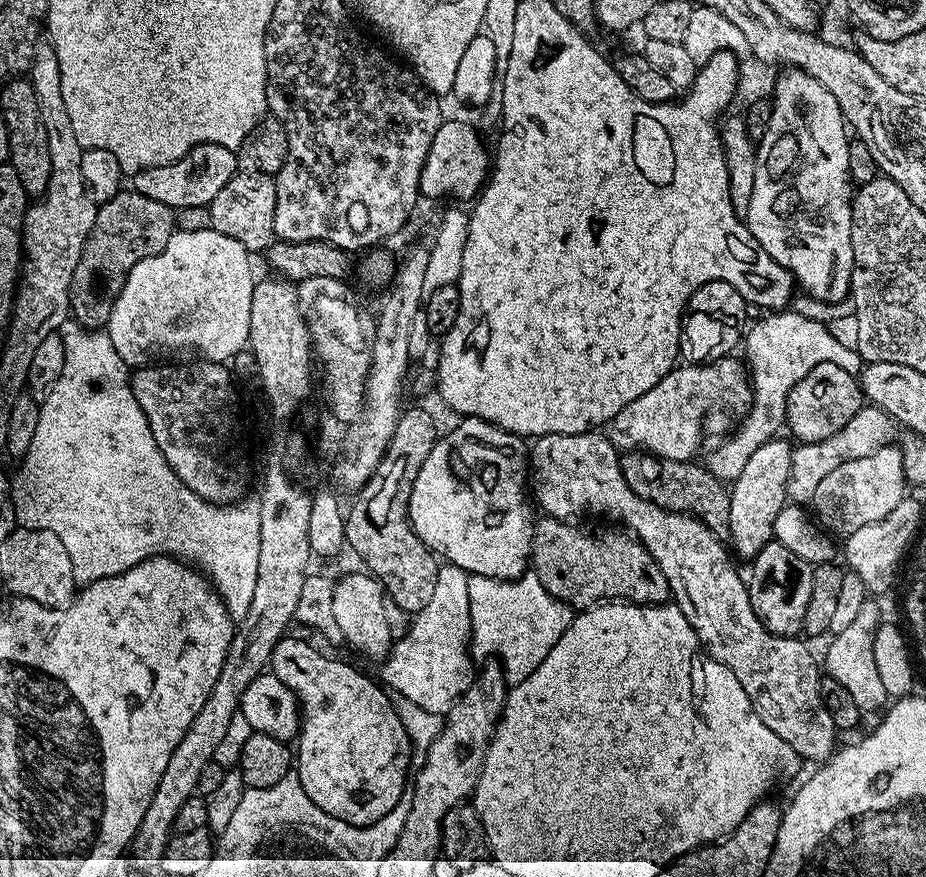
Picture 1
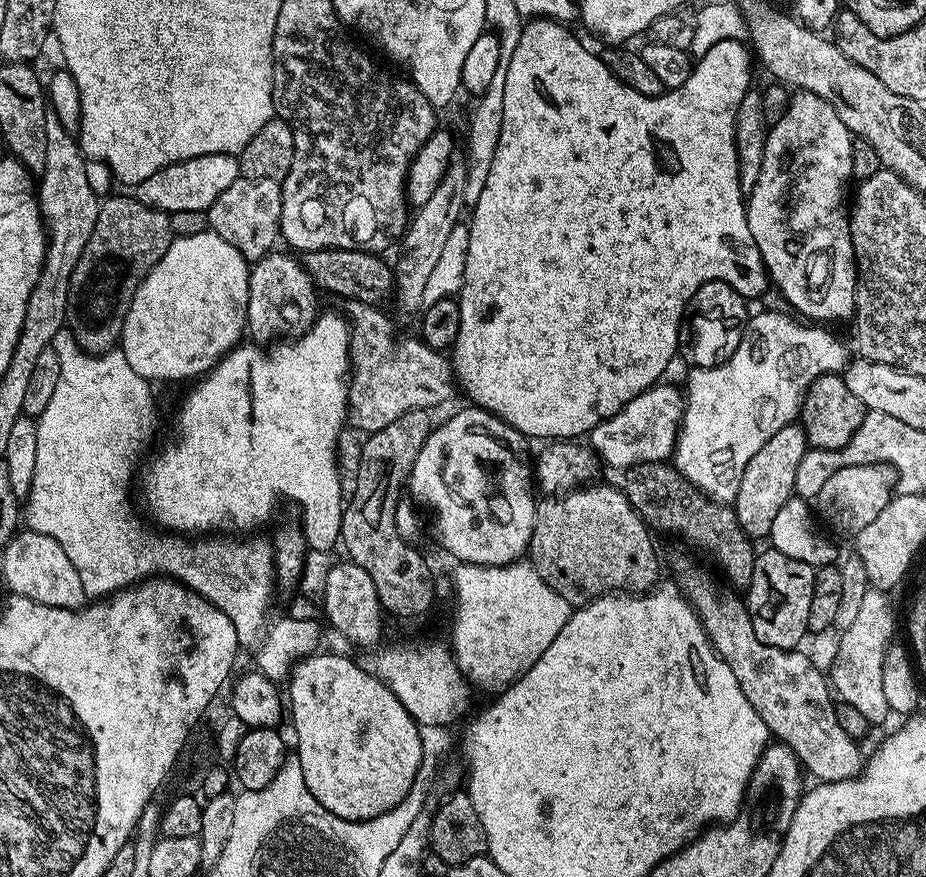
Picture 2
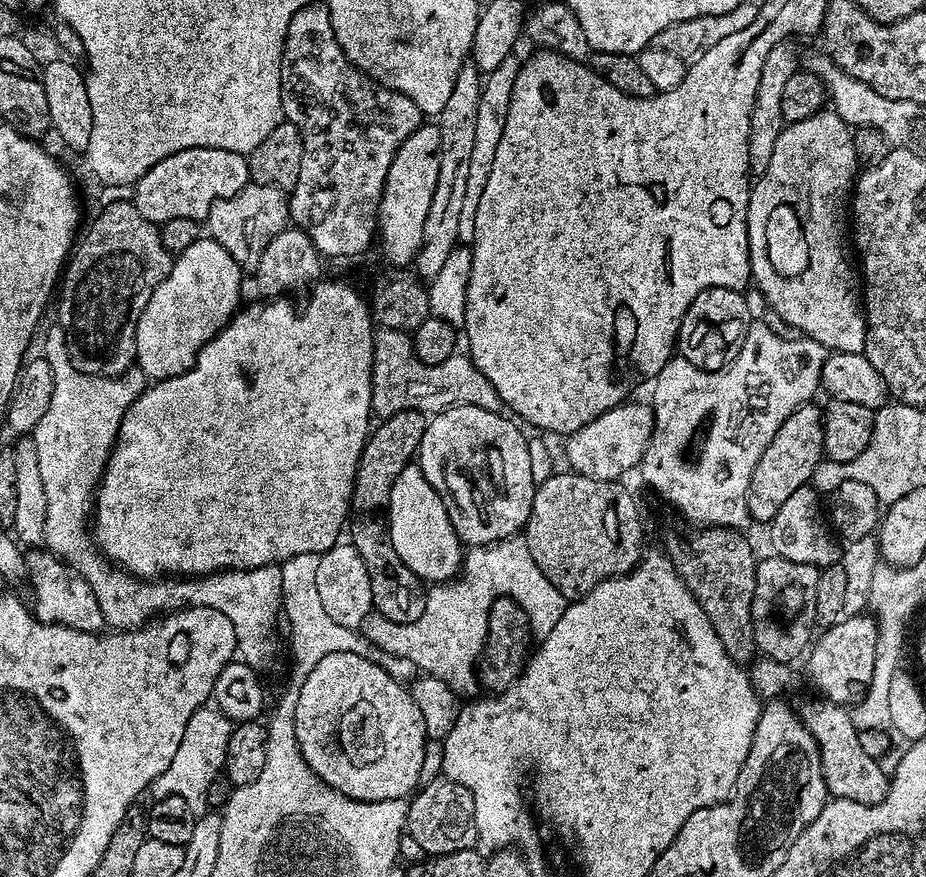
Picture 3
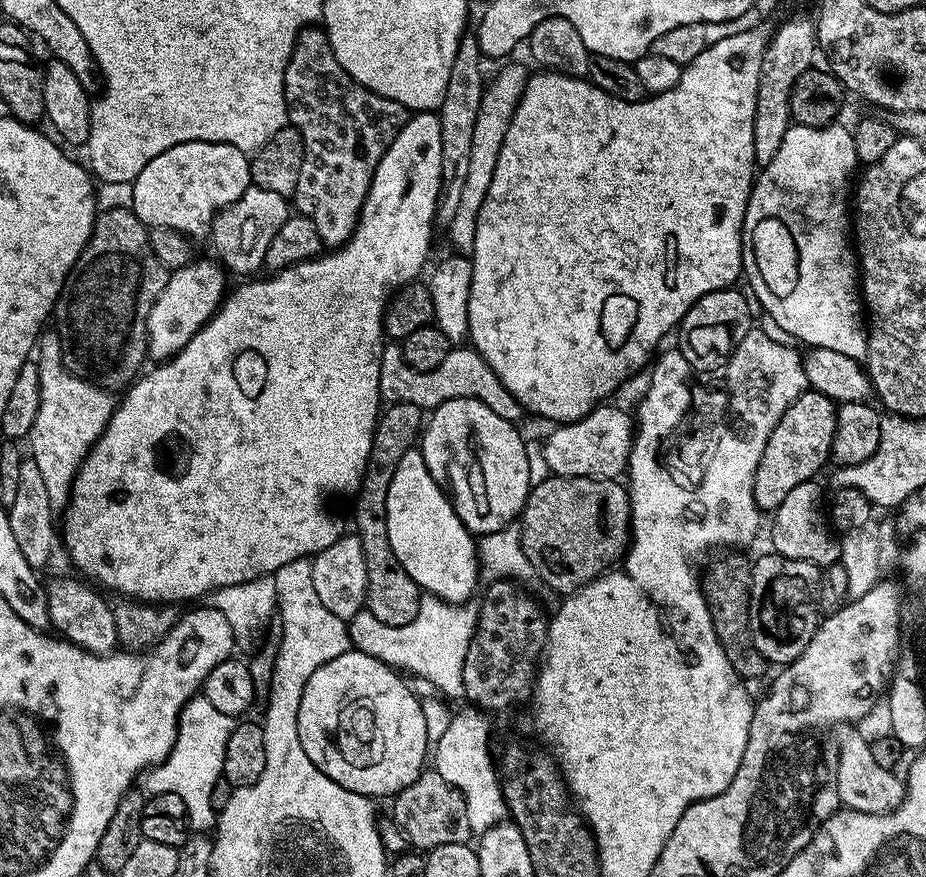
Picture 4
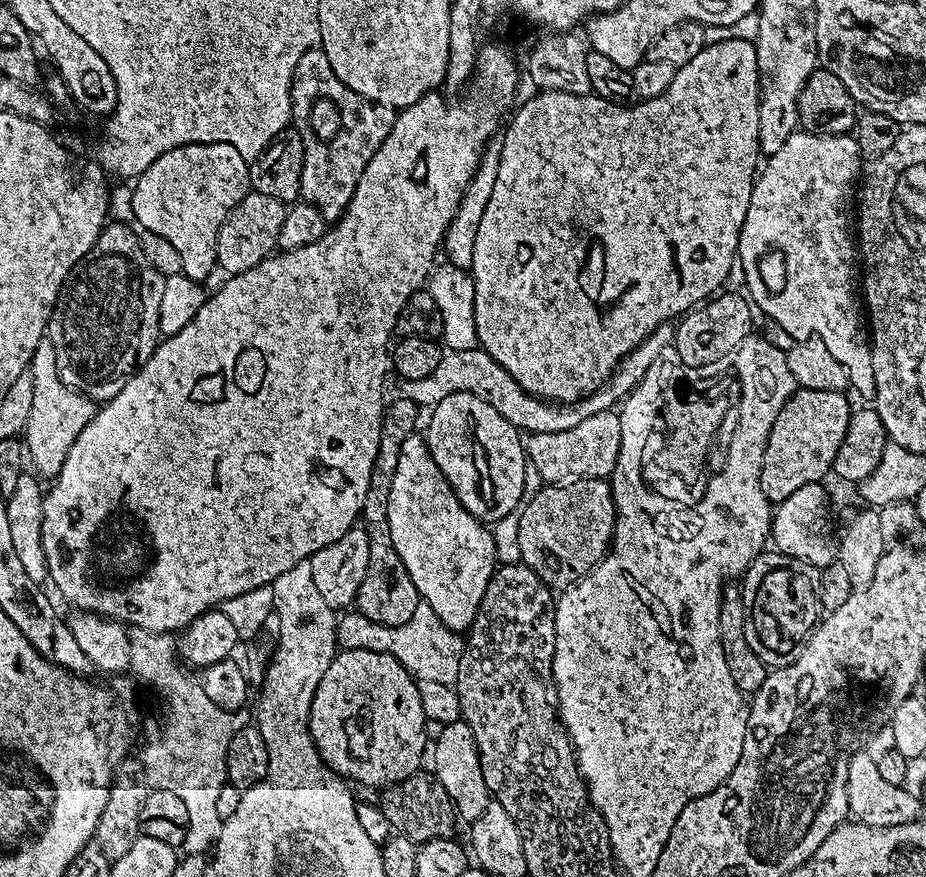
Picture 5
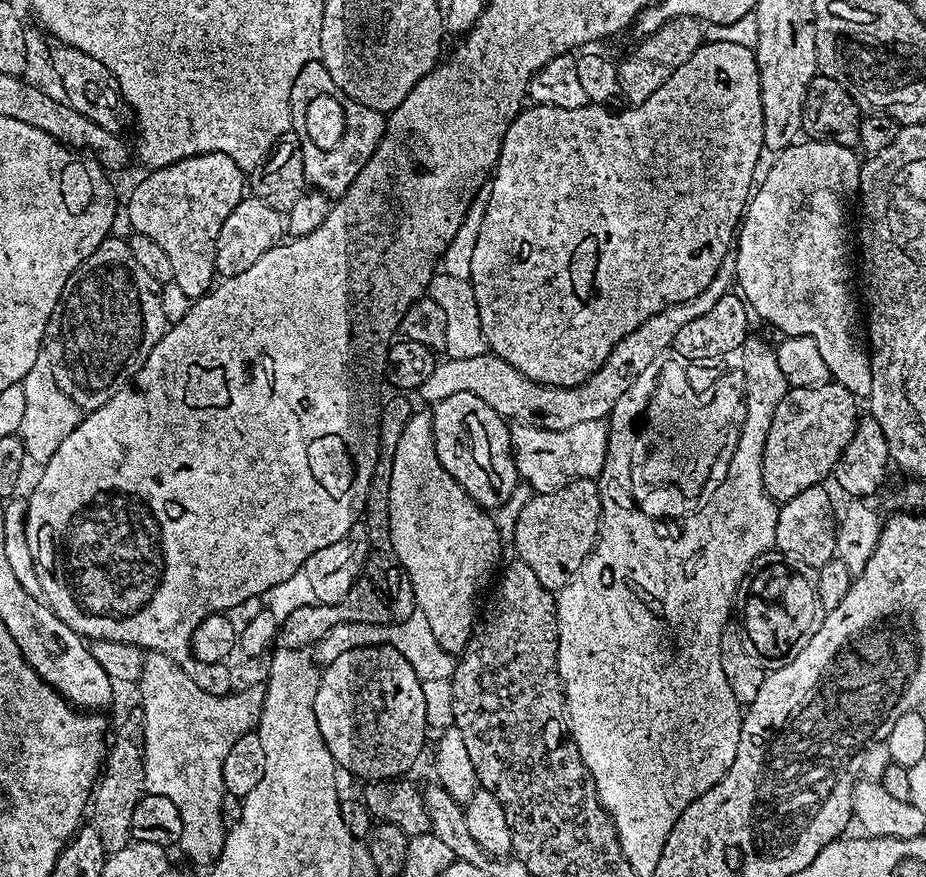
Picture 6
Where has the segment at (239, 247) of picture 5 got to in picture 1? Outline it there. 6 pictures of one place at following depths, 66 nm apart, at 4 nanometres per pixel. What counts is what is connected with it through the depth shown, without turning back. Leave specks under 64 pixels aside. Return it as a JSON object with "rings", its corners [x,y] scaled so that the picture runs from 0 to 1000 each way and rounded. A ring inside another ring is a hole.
{"rings":[[[249,201],[235,217],[235,221],[229,223],[228,233],[224,234],[229,250],[228,260],[233,265],[244,267],[244,271],[253,271],[253,276],[261,276],[266,285],[273,290],[288,288],[289,282],[298,274],[296,262],[296,233],[298,230],[298,206],[293,201]]]}

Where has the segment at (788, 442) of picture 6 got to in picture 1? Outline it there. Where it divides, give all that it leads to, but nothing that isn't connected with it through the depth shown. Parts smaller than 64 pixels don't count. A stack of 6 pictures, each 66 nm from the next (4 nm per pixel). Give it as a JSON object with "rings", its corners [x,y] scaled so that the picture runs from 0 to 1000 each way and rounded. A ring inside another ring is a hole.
{"rings":[[[843,499],[828,502],[801,531],[801,540],[788,552],[788,625],[796,635],[811,636],[823,627],[834,615],[836,595],[851,570],[851,546],[856,507]],[[790,616],[790,620],[789,620]],[[795,629],[796,631],[795,631]]]}

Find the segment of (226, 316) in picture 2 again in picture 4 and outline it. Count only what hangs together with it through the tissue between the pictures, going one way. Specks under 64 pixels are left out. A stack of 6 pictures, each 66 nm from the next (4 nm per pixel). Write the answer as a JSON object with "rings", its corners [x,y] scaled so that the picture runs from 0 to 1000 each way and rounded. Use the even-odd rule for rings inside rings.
{"rings":[[[208,295],[200,306],[191,306],[183,314],[175,335],[166,344],[160,359],[160,406],[168,413],[184,410],[193,404],[222,372],[222,367],[233,357],[244,338],[242,328],[244,310],[232,295]]]}

